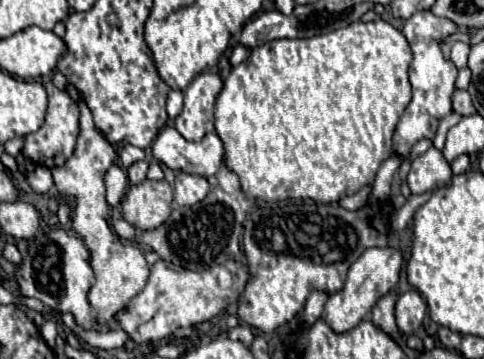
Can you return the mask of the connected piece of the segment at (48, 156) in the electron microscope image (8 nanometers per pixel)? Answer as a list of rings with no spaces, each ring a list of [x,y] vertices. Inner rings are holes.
[[[52,82],[46,84],[46,92],[48,92],[48,112],[44,124],[38,132],[26,136],[22,154],[34,164],[54,168],[54,166],[62,166],[62,162],[66,162],[66,158],[70,158],[70,154],[74,152],[74,142],[78,136],[78,106],[76,102],[70,100],[70,96],[64,90],[58,90]]]

